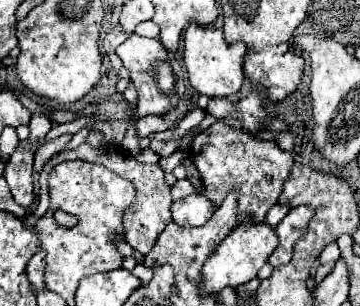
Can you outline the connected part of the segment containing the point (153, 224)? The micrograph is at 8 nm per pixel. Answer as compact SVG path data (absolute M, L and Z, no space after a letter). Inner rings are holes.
M83 143L79 145L77 149L71 149L71 151L63 151L63 153L57 153L53 159L49 159L45 163L45 167L41 169L41 175L39 175L39 205L37 205L37 211L35 213L29 213L23 217L25 223L33 225L47 209L49 209L49 195L47 195L47 175L49 171L63 163L63 161L71 161L71 159L83 159L83 161L91 161L91 163L101 163L105 165L107 169L115 171L117 175L129 179L133 185L135 185L136 195L135 203L131 205L131 209L127 209L127 213L135 213L135 215L125 215L125 239L127 243L139 251L141 255L147 255L155 243L155 239L159 237L159 233L165 229L165 225L171 221L171 205L173 205L173 199L171 199L171 187L165 183L163 179L163 169L159 165L149 165L149 163L139 163L137 159L133 159L131 155L127 153L121 153L121 151L99 151L97 153L97 147L91 147L89 143ZM129 217L135 217L135 219L129 219Z

